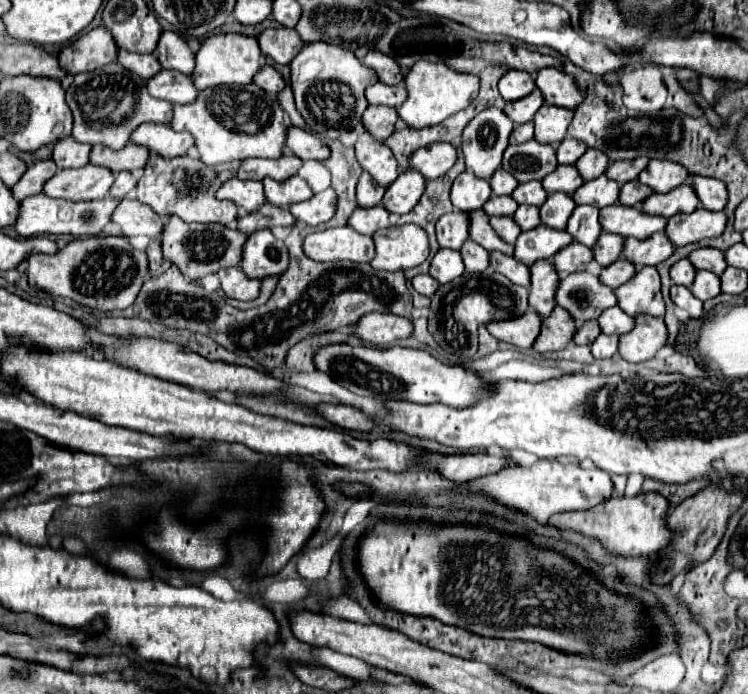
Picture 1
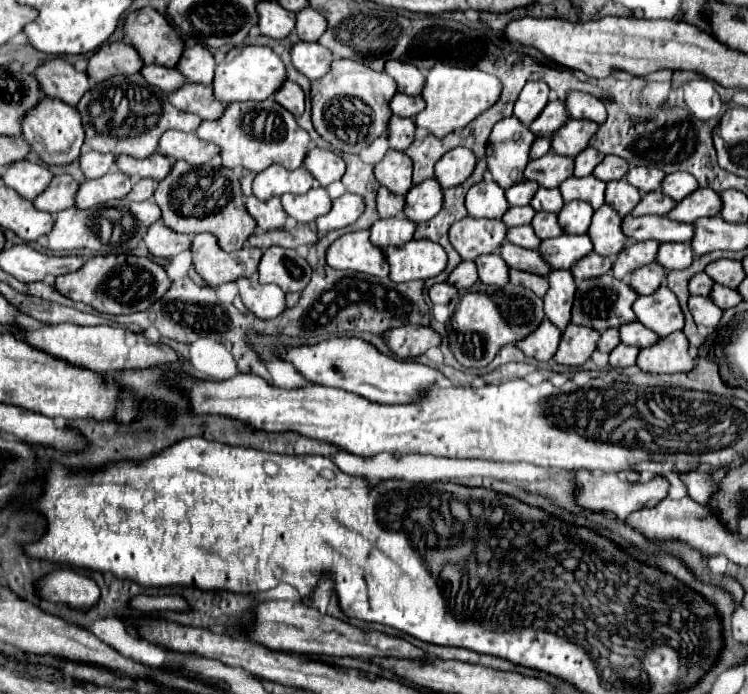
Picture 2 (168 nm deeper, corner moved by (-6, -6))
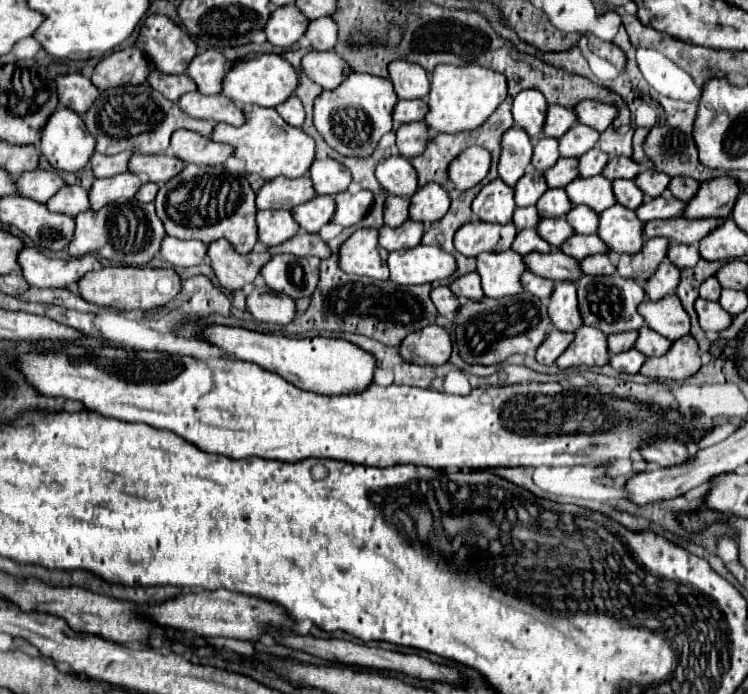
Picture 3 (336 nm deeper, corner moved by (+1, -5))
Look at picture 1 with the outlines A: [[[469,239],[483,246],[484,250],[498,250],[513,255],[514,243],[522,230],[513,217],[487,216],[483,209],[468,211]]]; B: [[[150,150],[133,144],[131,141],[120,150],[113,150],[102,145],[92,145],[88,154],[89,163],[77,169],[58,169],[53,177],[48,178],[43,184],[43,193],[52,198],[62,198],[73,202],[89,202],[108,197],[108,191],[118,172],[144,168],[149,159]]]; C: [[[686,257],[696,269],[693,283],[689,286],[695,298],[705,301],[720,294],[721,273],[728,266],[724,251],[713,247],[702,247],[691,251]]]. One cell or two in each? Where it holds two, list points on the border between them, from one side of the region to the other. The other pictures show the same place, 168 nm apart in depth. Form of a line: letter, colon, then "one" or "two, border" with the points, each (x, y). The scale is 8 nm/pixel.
A: two, border (490, 217), (488, 219), (490, 227), (508, 244), (513, 245)
B: two, border (89, 163), (103, 165), (115, 175)
C: two, border (696, 269), (708, 269), (720, 276)

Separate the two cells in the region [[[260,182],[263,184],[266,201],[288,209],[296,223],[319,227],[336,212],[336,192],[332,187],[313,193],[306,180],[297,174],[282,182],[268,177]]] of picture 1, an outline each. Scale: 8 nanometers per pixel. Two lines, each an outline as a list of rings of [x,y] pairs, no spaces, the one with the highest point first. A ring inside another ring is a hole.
[[[297,174],[282,182],[268,177],[260,182],[263,184],[266,201],[279,208],[288,209],[290,205],[309,200],[314,195],[306,180]]]
[[[329,187],[314,193],[309,200],[290,205],[288,210],[296,223],[319,227],[319,224],[329,221],[336,212],[336,192]]]

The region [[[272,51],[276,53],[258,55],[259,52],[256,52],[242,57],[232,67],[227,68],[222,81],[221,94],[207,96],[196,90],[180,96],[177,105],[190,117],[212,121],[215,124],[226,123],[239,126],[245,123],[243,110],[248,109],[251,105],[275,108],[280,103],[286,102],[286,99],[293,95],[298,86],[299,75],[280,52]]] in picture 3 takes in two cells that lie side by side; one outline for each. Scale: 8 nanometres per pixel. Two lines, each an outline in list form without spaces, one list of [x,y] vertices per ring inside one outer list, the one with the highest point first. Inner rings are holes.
[[[272,51],[276,53],[258,55],[259,52],[256,52],[242,57],[232,67],[227,68],[222,81],[221,94],[243,109],[248,109],[251,105],[275,108],[280,103],[286,102],[286,99],[293,95],[298,86],[299,75],[294,67],[281,56],[280,52]]]
[[[196,90],[180,96],[177,105],[190,117],[212,121],[215,124],[239,126],[245,123],[244,109],[223,94],[207,96]]]

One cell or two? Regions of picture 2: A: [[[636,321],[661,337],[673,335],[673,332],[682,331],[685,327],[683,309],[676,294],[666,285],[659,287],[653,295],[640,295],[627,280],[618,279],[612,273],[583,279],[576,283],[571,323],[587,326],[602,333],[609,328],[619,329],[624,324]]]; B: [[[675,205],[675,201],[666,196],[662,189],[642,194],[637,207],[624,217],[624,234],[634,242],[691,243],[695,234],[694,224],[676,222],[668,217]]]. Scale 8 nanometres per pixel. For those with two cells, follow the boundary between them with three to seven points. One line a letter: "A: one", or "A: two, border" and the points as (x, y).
A: two, border (639, 294), (631, 306), (638, 320)
B: two, border (631, 215), (657, 214), (667, 216)

